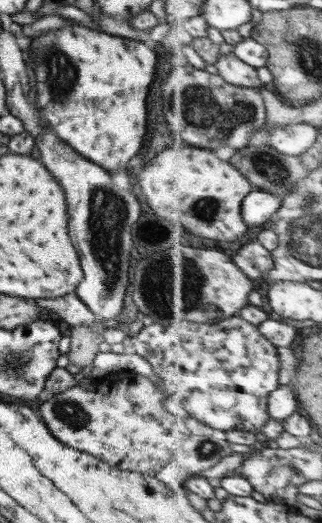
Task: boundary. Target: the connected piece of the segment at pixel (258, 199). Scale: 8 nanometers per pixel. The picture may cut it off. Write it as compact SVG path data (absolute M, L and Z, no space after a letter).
M264 189L254 190L245 197L245 224L259 226L276 220L275 214L282 206L282 197Z

